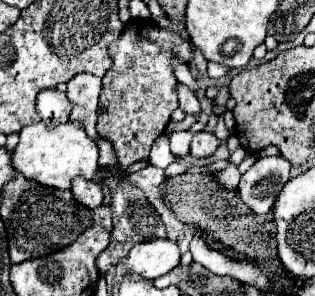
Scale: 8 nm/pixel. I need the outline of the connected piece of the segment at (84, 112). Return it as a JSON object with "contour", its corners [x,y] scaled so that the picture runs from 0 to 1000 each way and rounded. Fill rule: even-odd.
{"contour":[[[241,250],[210,284],[210,324],[229,345],[229,385],[219,402],[254,412],[273,439],[273,453],[311,480],[305,446],[305,358],[317,324],[317,264],[292,250]]]}

